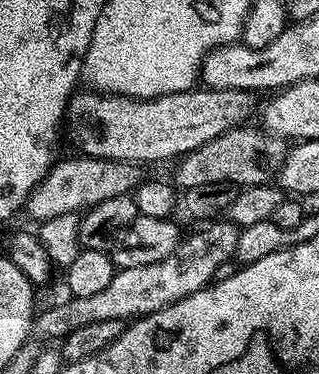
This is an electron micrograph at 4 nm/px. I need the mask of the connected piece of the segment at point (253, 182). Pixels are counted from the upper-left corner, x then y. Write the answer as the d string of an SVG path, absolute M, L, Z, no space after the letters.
M242 124L235 130L228 130L215 140L195 148L190 154L183 154L176 159L171 181L178 191L199 188L199 184L215 184L216 182L234 182L239 188L258 186L264 182L272 183L276 179L279 168L285 159L286 139L278 134L270 134L264 128L252 130L252 125Z

